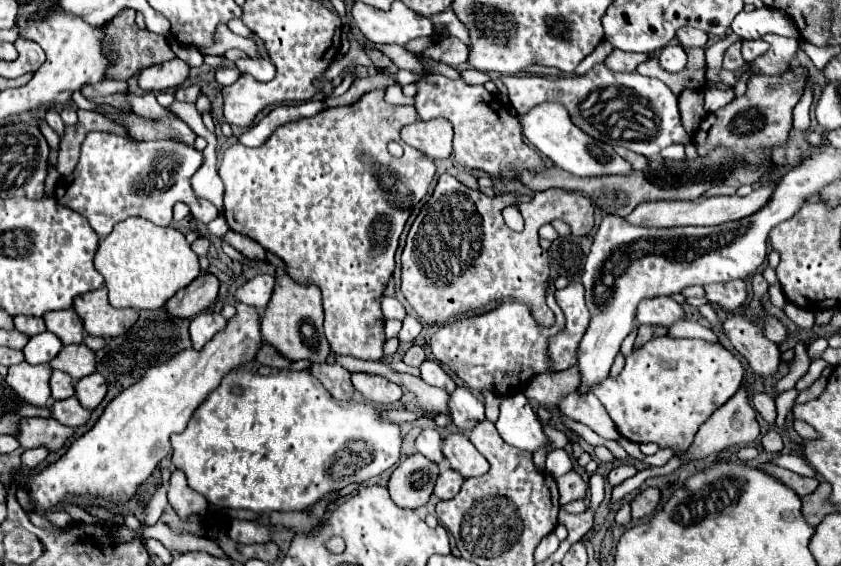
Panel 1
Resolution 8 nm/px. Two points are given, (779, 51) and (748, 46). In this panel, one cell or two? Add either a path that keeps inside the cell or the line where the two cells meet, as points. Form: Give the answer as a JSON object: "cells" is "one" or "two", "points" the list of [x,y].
{"cells":"two","points":[[752,64],[753,61],[756,61],[759,57],[762,57],[769,50],[770,45],[763,38]]}

